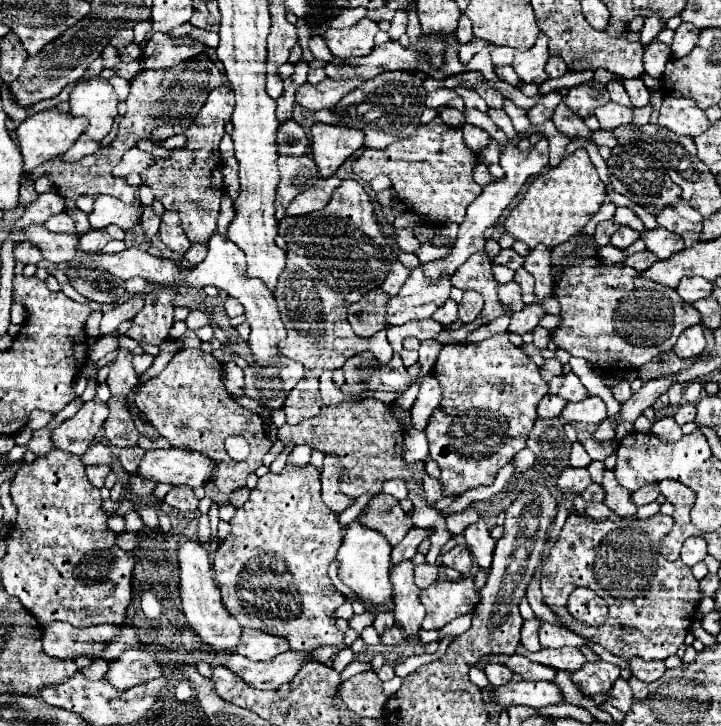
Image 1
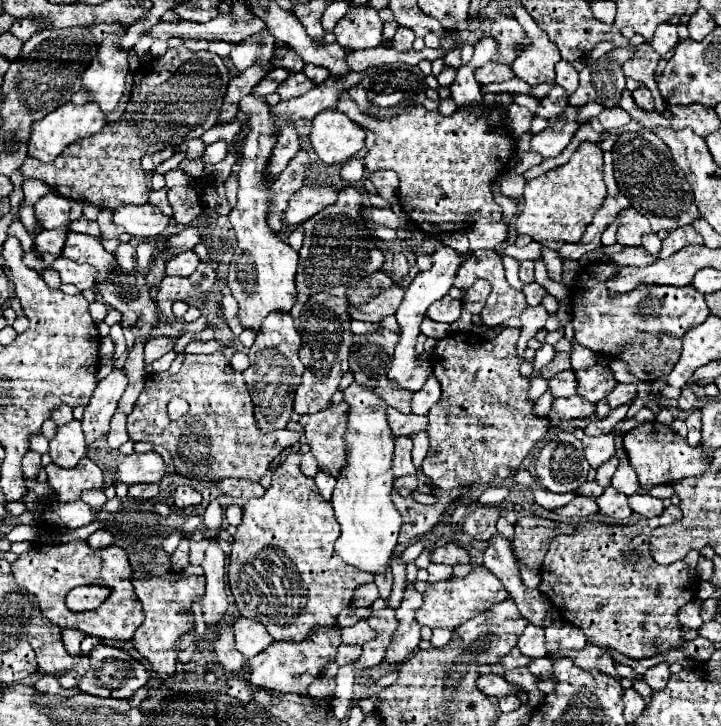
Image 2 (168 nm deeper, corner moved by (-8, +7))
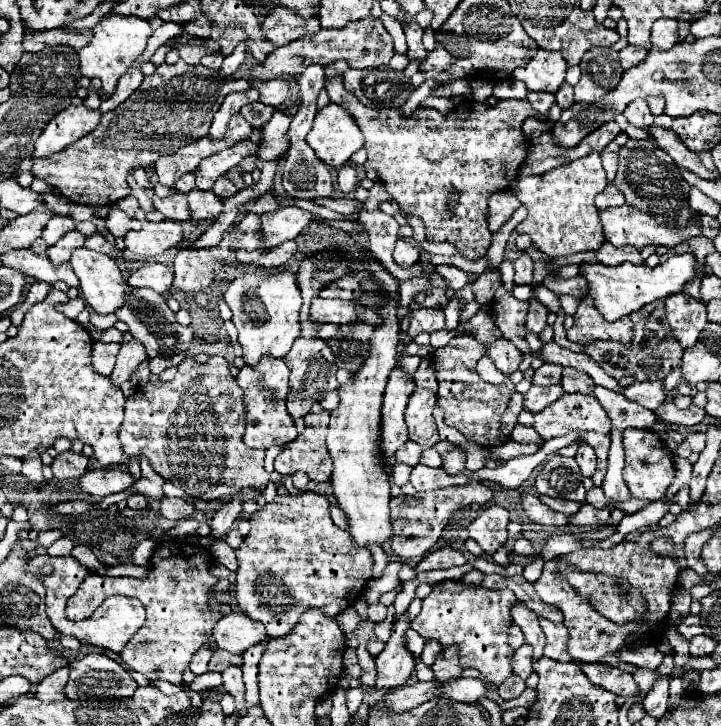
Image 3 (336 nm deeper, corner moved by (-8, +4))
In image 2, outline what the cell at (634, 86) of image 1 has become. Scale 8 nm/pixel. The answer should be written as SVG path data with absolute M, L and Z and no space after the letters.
M639 88L639 90L635 90L633 92L633 98L635 98L635 104L639 106L639 108L643 108L643 110L647 110L647 112L651 112L653 110L653 96L651 96L651 92L647 90L647 88Z

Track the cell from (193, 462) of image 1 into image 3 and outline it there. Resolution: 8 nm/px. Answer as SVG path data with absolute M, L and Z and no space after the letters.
M95 469L95 471L87 471L81 477L79 489L89 495L107 497L111 493L127 491L133 485L133 481L135 477L125 469Z

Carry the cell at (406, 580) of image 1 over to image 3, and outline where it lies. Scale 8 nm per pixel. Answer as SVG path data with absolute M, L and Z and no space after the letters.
M403 613L393 625L385 649L377 655L377 687L393 689L407 683L413 673L415 657L407 649L405 631L409 629L409 613Z

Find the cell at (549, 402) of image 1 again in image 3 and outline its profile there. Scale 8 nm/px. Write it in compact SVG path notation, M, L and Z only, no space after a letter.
M563 393L563 399L551 403L535 415L533 427L543 439L565 435L567 431L609 433L611 419L595 395Z

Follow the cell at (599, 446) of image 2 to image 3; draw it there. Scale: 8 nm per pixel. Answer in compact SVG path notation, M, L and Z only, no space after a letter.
M581 443L577 455L575 455L577 463L579 463L579 469L583 471L585 477L591 477L597 469L597 455L595 455L595 449L587 443Z

